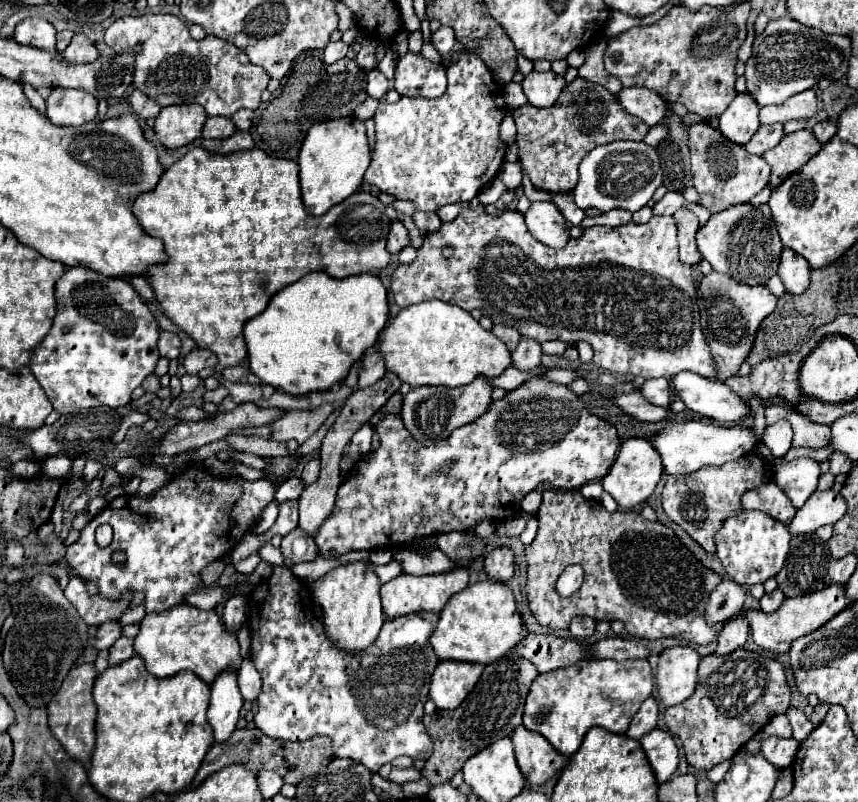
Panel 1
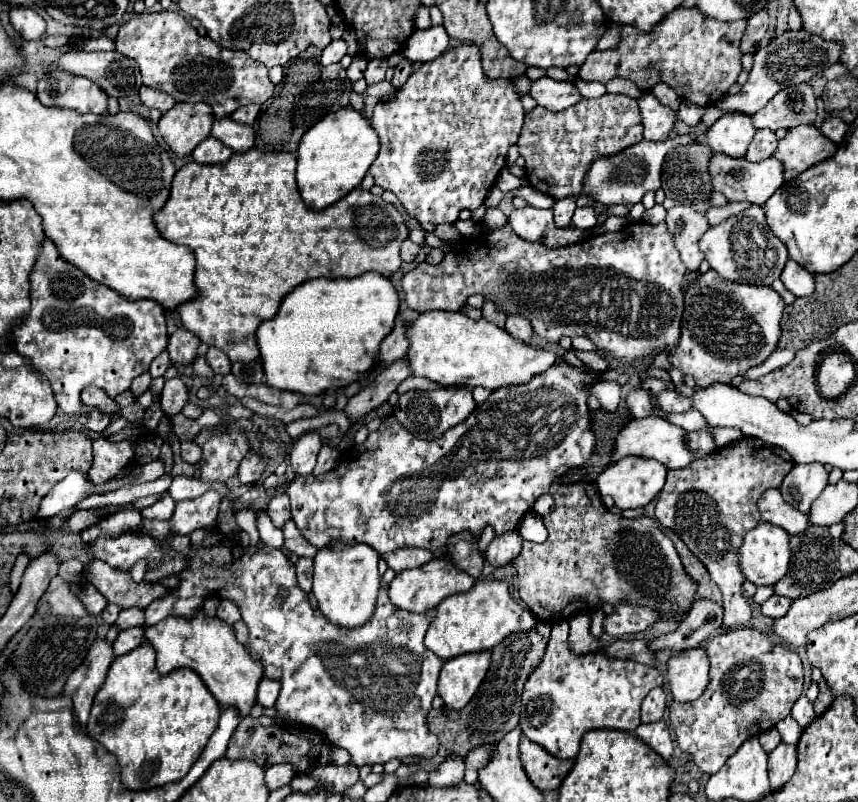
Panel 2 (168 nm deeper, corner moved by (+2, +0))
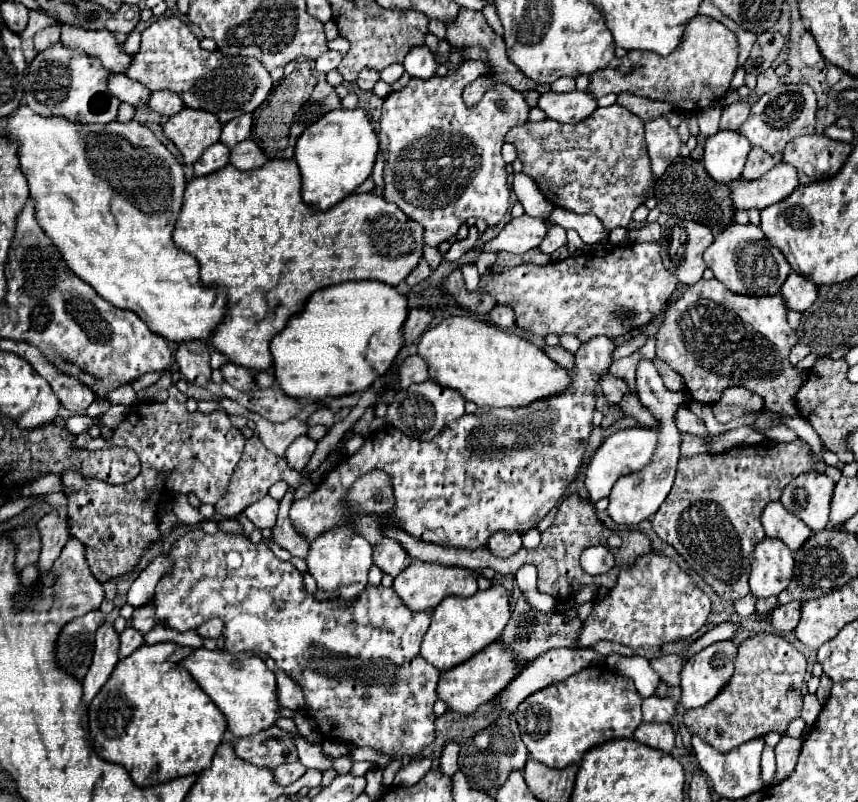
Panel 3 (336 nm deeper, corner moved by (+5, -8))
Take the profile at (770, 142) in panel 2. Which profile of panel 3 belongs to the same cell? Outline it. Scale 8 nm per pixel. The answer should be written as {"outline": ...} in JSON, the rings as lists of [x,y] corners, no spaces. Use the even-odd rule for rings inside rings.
{"outline":[[[751,147],[741,177],[743,177],[743,179],[759,179],[763,173],[767,173],[767,171],[773,169],[773,167],[775,167],[775,161],[773,161],[771,155],[763,153],[763,149]]]}

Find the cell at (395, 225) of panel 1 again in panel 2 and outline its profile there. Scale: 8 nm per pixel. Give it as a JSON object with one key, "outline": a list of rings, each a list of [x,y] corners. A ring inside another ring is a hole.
{"outline":[[[406,239],[406,241],[402,243],[402,259],[404,259],[406,263],[412,263],[412,261],[416,259],[418,251],[420,251],[420,245],[412,243],[410,239]]]}

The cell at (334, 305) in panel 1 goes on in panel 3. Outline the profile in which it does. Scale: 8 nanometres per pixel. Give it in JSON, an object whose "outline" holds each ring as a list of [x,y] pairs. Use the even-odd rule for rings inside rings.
{"outline":[[[347,281],[327,289],[315,291],[303,305],[301,313],[291,317],[283,331],[271,341],[275,383],[287,397],[321,401],[325,397],[341,397],[355,391],[365,391],[375,379],[385,375],[399,349],[403,347],[401,327],[407,319],[407,297],[397,293],[395,287],[379,281]]]}

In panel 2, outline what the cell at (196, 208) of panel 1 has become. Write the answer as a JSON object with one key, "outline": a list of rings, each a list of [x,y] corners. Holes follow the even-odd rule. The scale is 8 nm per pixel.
{"outline":[[[250,149],[246,153],[234,153],[220,165],[200,165],[192,161],[176,171],[170,199],[154,217],[164,239],[186,245],[196,255],[194,283],[200,297],[178,309],[182,325],[196,333],[202,343],[222,349],[230,361],[250,363],[260,357],[256,329],[262,321],[272,319],[278,313],[282,299],[304,281],[318,277],[358,277],[366,271],[390,277],[402,265],[400,245],[408,239],[410,231],[406,219],[392,203],[356,187],[334,205],[314,211],[304,205],[294,175],[296,155],[292,153],[262,153]]]}

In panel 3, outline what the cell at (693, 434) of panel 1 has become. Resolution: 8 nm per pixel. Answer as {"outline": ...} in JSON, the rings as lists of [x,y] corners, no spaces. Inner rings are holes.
{"outline":[[[629,427],[629,429],[615,431],[611,437],[607,437],[601,443],[601,447],[597,449],[597,453],[593,455],[593,459],[591,459],[591,463],[587,465],[587,471],[585,471],[585,487],[587,487],[589,499],[593,503],[597,503],[599,499],[609,497],[611,487],[615,485],[615,481],[621,475],[629,475],[633,471],[647,467],[651,463],[653,455],[655,455],[657,437],[659,437],[659,431],[649,429],[649,427]]]}

